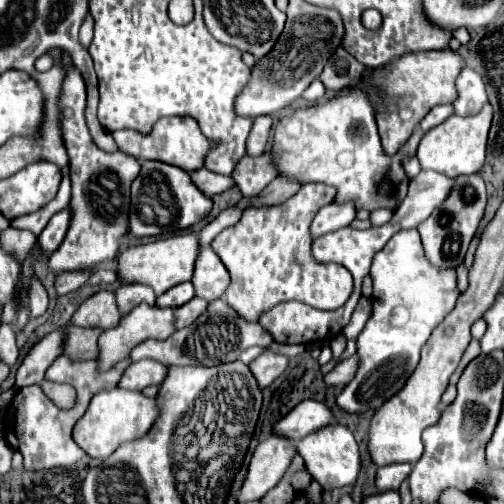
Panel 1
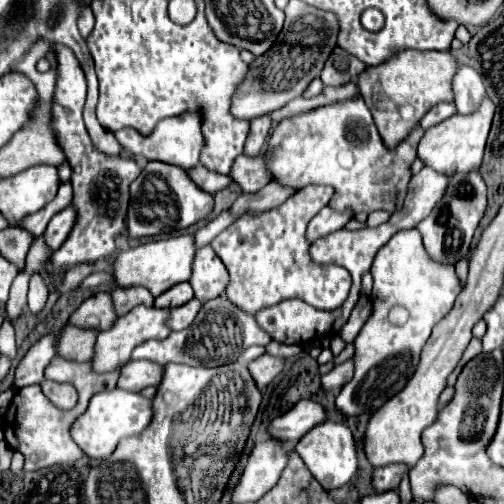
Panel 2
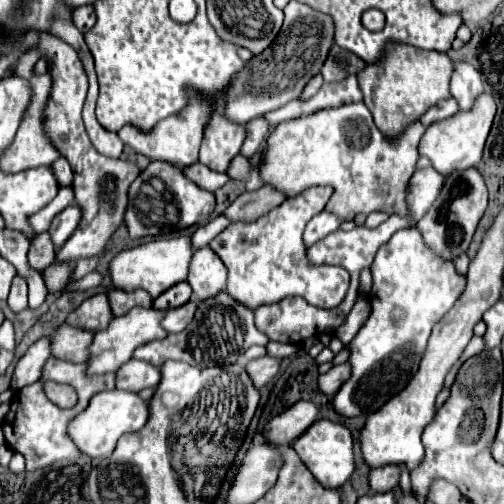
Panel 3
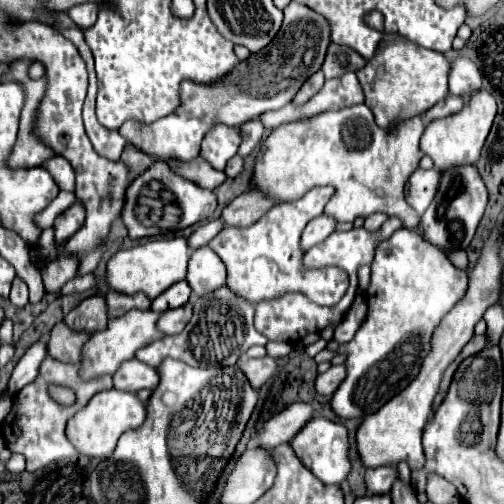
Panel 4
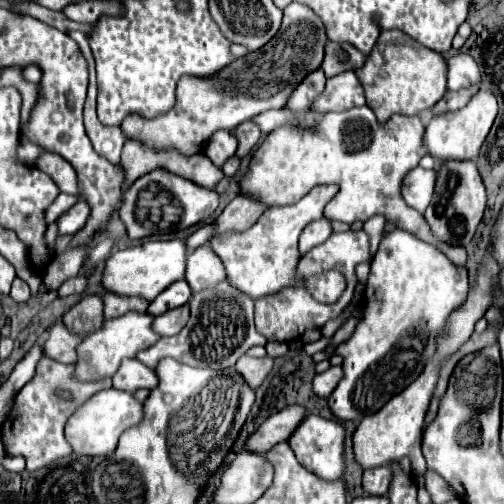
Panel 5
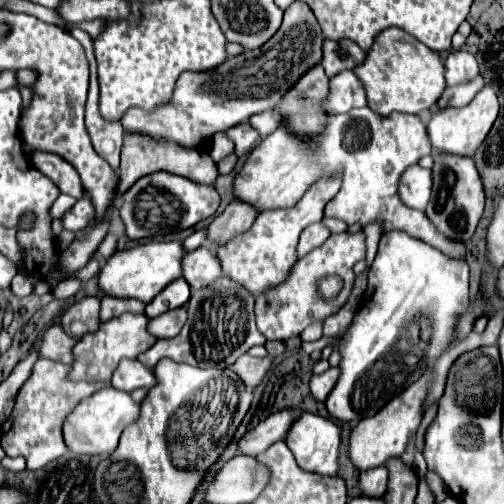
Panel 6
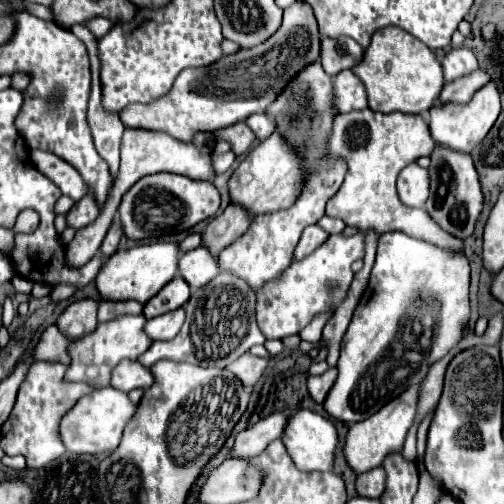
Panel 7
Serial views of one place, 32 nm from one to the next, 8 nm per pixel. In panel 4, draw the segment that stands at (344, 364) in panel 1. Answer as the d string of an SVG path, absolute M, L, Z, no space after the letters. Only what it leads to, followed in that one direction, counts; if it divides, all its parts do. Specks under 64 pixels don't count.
M332 366L330 370L326 370L324 374L318 374L316 378L316 392L322 396L332 396L336 392L336 388L340 386L340 382L344 380L346 368L344 366Z

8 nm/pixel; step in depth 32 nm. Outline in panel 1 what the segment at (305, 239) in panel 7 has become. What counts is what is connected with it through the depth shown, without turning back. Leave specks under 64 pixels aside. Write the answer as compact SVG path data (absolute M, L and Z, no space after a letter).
M330 204L330 206L324 206L324 208L314 216L314 220L312 220L310 236L312 236L312 238L318 238L318 236L324 236L324 234L328 234L328 232L340 230L340 228L348 226L354 218L356 218L356 210L352 208L352 204L344 204L344 206Z

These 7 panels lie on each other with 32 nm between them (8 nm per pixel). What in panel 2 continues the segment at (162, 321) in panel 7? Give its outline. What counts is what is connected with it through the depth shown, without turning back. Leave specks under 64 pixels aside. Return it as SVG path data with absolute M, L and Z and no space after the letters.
M194 298L194 300L190 300L190 302L184 304L184 306L172 308L172 310L170 310L170 316L168 316L168 320L166 320L166 326L168 326L170 330L174 330L174 332L188 328L188 326L192 324L192 320L196 318L200 306L202 306L202 302Z

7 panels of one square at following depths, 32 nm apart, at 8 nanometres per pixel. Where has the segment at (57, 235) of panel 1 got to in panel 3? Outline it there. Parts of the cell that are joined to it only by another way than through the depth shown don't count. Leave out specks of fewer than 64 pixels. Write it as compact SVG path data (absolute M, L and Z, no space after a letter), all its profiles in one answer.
M70 204L64 212L60 212L52 226L50 226L50 234L52 234L52 242L56 248L60 248L64 244L64 240L68 240L68 236L72 236L72 232L78 228L82 220L82 210L78 204Z

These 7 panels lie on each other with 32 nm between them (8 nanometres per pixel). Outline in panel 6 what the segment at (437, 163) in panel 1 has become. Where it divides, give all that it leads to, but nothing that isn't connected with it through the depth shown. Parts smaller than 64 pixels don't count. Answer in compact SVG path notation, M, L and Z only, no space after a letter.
M484 86L472 98L472 102L466 104L464 108L444 108L440 112L434 110L432 120L428 124L428 136L432 140L434 152L452 152L460 156L472 156L472 152L476 152L476 148L484 142L486 134L490 132L498 116L498 110L500 110L500 104L492 86Z

